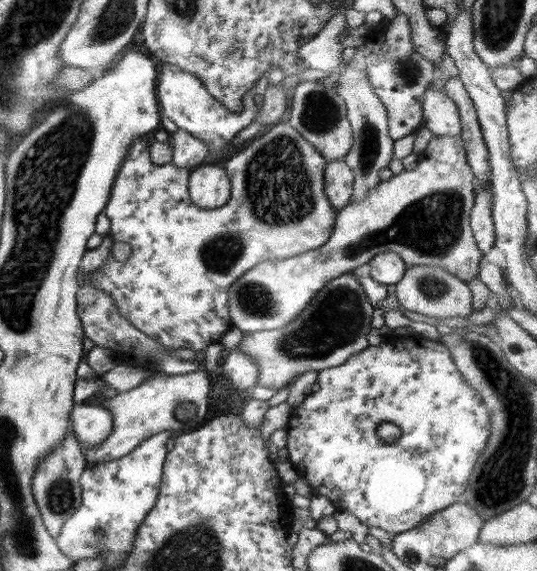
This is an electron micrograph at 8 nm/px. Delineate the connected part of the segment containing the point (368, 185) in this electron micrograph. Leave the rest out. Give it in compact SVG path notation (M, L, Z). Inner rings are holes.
M345 64L344 71L336 80L335 85L336 94L342 97L346 105L347 118L353 131L353 144L345 159L354 176L353 194L348 205L360 201L381 182L378 171L390 163L394 140L388 135L388 110L380 102L380 98L374 94L365 71Z

